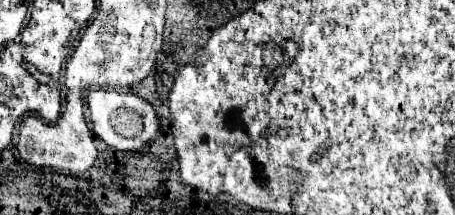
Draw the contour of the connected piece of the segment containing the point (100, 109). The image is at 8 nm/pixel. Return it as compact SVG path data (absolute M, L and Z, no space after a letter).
M100 89L100 91L92 91L86 97L86 101L88 101L94 132L112 149L140 151L146 145L150 145L158 133L162 133L162 125L154 107L142 97L132 93Z

